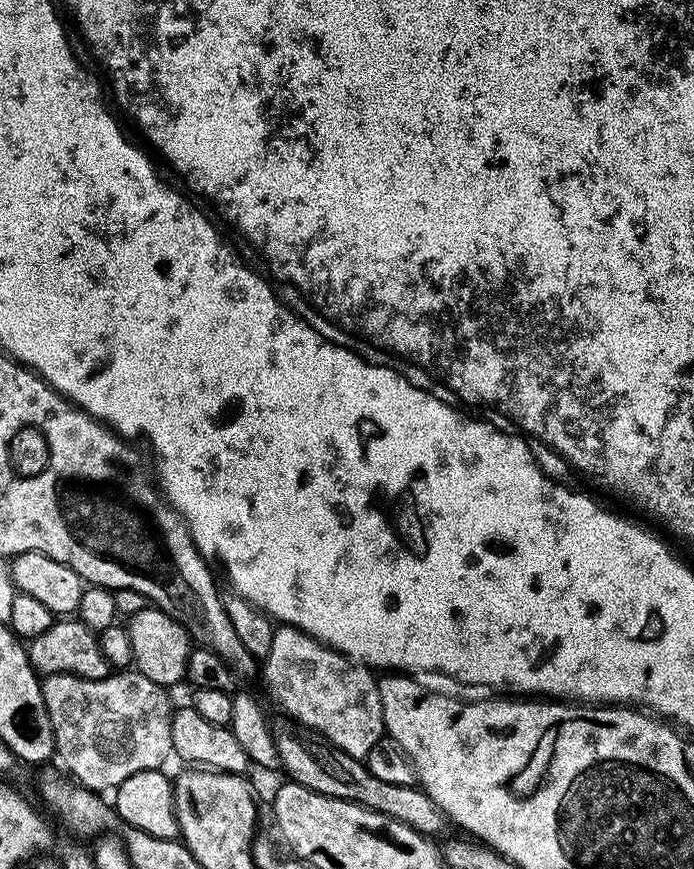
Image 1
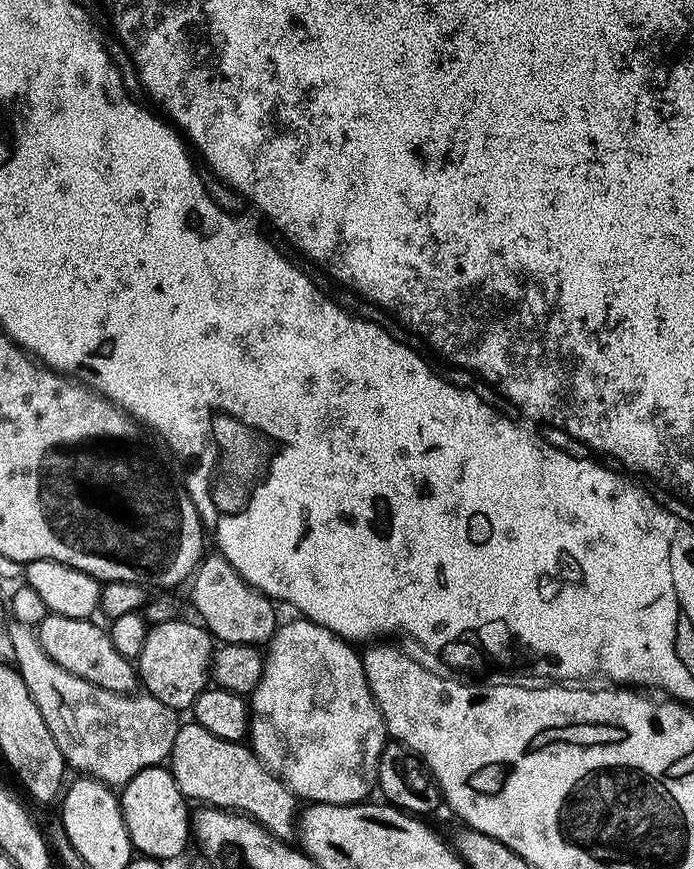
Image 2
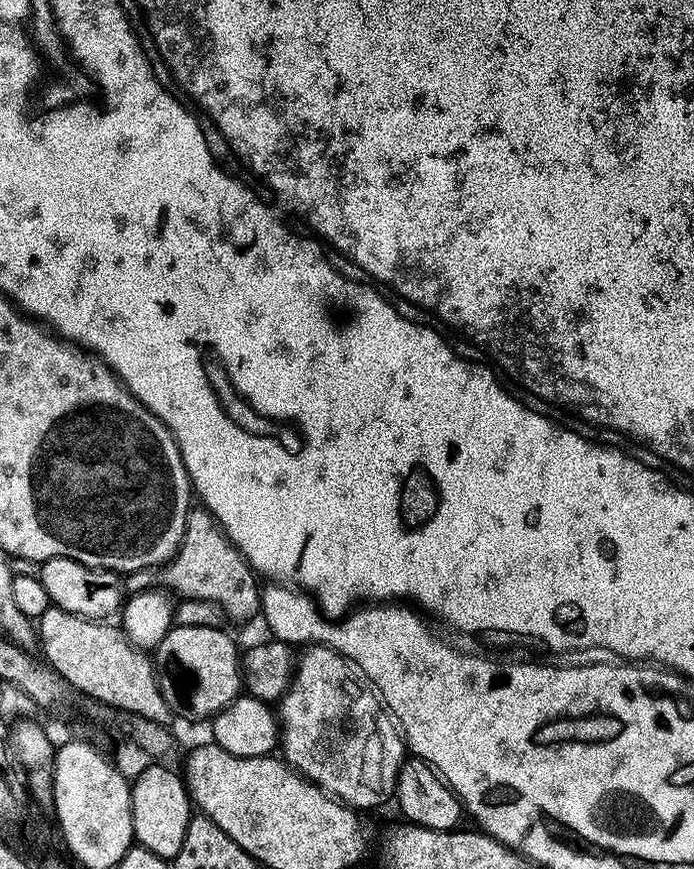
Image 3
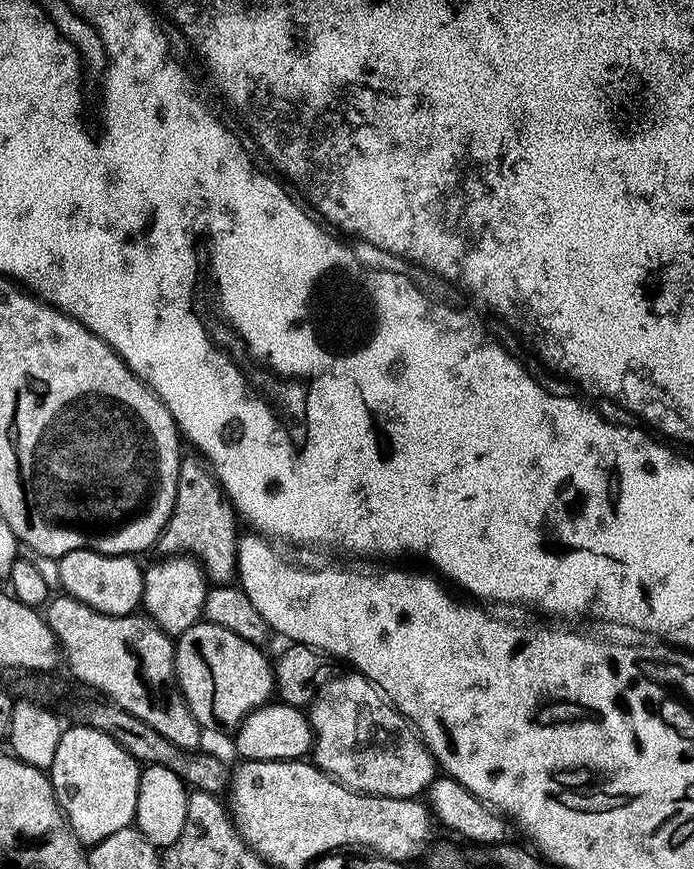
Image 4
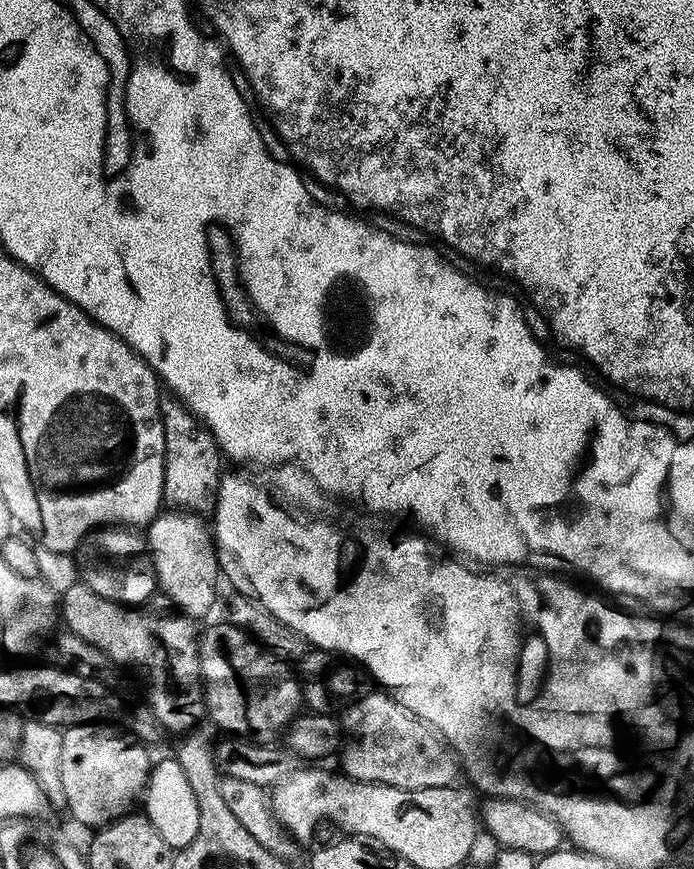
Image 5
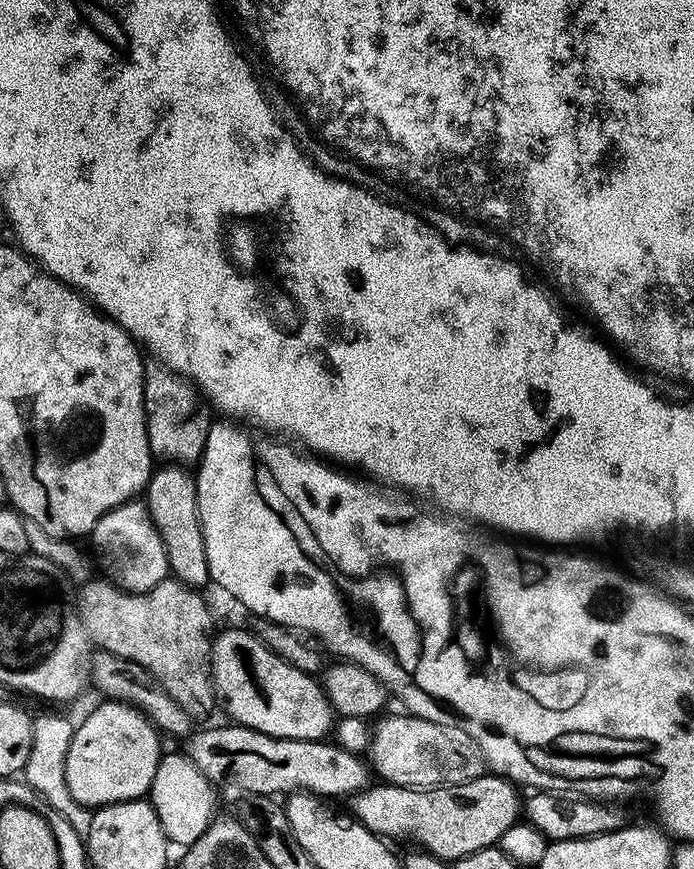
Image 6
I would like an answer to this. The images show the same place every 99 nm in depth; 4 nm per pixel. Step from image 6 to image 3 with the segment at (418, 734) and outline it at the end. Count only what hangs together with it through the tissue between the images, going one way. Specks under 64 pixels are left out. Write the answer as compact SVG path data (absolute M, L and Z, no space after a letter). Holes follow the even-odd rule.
M310 644L299 653L298 659L294 664L291 681L278 701L278 723L280 726L279 747L284 748L283 759L289 768L295 768L305 780L311 784L317 784L320 789L329 796L336 797L341 804L347 804L349 808L365 810L364 808L376 808L379 804L384 804L393 799L396 795L396 783L400 767L406 759L406 741L393 717L386 711L383 703L378 702L378 697L371 687L362 679L359 671L354 667L352 661L344 657L340 652L335 652L333 648L326 647L325 644Z

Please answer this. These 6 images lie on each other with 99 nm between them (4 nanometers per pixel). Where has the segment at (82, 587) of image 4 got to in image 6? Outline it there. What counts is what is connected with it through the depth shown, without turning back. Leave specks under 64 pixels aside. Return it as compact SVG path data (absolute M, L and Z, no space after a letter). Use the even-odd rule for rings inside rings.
M139 499L120 504L93 526L90 533L92 548L104 567L103 575L126 592L148 592L169 579L168 559L162 538L153 526L147 503Z

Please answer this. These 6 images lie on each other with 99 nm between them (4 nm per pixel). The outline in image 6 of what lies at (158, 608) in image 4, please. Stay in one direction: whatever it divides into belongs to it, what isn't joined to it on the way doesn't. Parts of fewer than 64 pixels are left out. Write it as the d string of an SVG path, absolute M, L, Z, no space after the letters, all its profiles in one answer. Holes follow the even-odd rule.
M165 463L153 471L142 496L148 505L152 524L162 538L169 573L188 587L205 587L210 580L210 574L206 562L206 542L202 538L202 526L196 501L195 475L187 467Z

